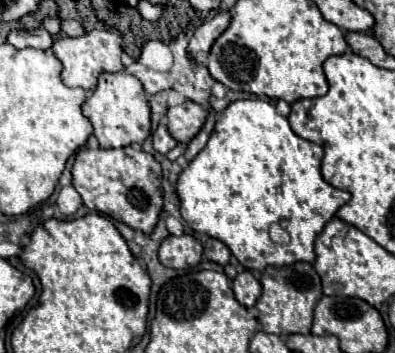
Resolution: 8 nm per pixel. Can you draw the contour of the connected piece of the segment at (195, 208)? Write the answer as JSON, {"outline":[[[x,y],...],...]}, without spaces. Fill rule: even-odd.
{"outline":[[[261,98],[257,99],[243,99],[234,101],[226,107],[226,111],[222,113],[222,117],[216,121],[216,127],[206,143],[206,147],[198,153],[198,157],[182,171],[180,179],[178,179],[178,195],[180,195],[180,205],[182,205],[182,217],[184,221],[198,233],[208,233],[210,237],[216,237],[220,239],[222,243],[228,245],[228,249],[232,251],[232,255],[240,261],[242,267],[250,269],[250,271],[264,271],[264,267],[286,267],[288,263],[298,263],[298,261],[306,261],[306,263],[314,263],[316,259],[316,251],[314,251],[314,241],[316,241],[316,235],[320,235],[320,231],[326,227],[326,223],[336,215],[336,211],[348,203],[350,199],[350,193],[344,191],[344,189],[336,189],[332,185],[328,185],[320,173],[320,163],[322,163],[322,155],[324,155],[324,149],[312,141],[306,141],[302,137],[298,137],[292,129],[290,129],[290,123],[286,117],[282,117],[276,107],[269,101]],[[272,223],[278,223],[284,231],[290,233],[290,241],[284,243],[284,245],[274,245],[270,241],[270,235],[268,235],[268,229]]]}

